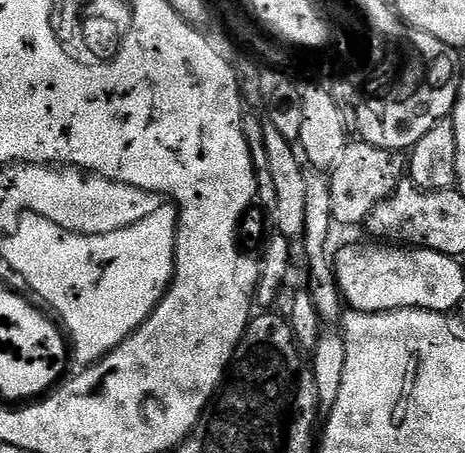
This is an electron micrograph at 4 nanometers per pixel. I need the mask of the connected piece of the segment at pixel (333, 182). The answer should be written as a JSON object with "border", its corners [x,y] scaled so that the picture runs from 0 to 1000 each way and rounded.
{"border":[[[774,309],[753,311],[703,393],[718,492],[727,501],[729,497],[774,501],[798,477],[798,468],[806,468],[811,453],[832,442],[841,424],[849,424],[849,415],[873,384],[875,349],[865,333],[815,327]]]}

